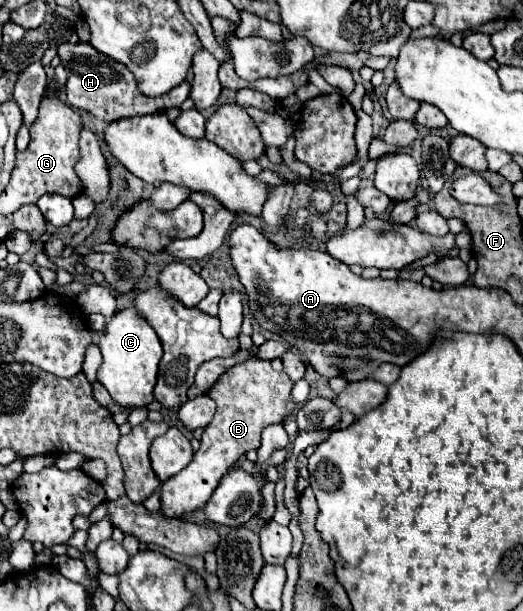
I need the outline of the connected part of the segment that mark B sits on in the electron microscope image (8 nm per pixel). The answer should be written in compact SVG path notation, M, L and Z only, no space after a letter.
M251 356L227 370L209 392L209 396L217 402L217 412L211 424L203 430L201 448L195 452L187 468L161 484L161 512L167 512L167 516L181 516L203 508L219 480L233 468L233 464L247 450L259 448L263 428L283 424L285 418L299 408L299 404L291 398L291 388L291 378L285 372L275 372L271 368L271 360L263 360L259 356Z

